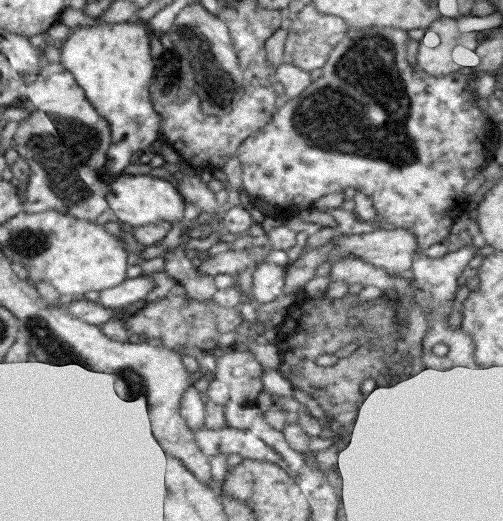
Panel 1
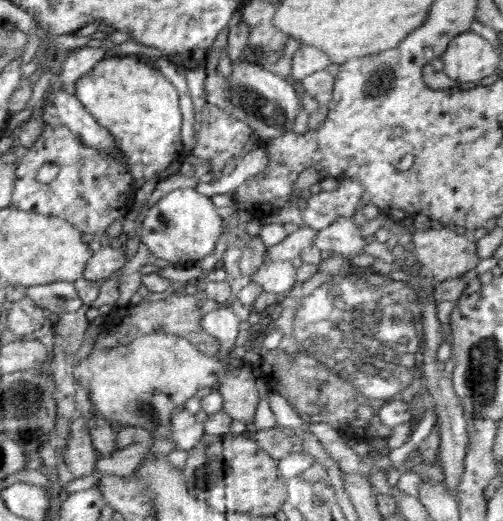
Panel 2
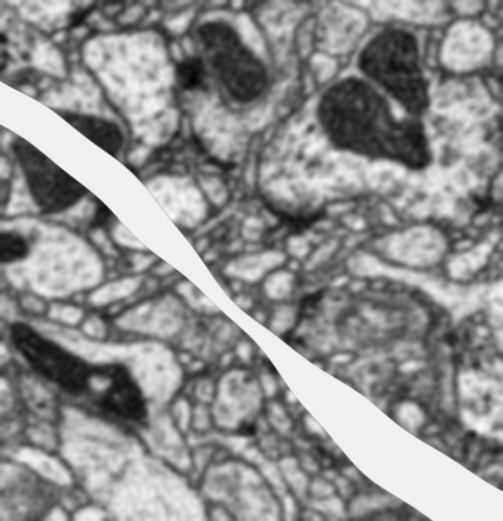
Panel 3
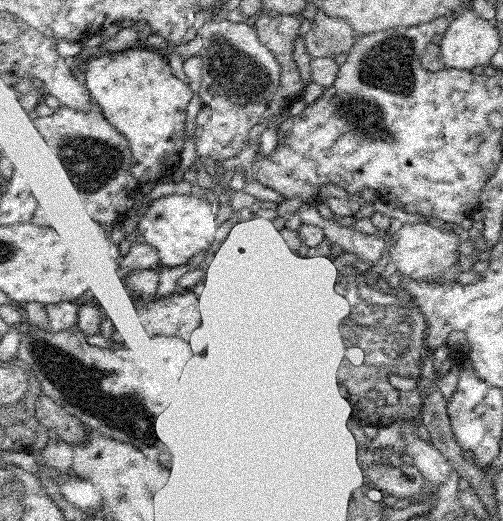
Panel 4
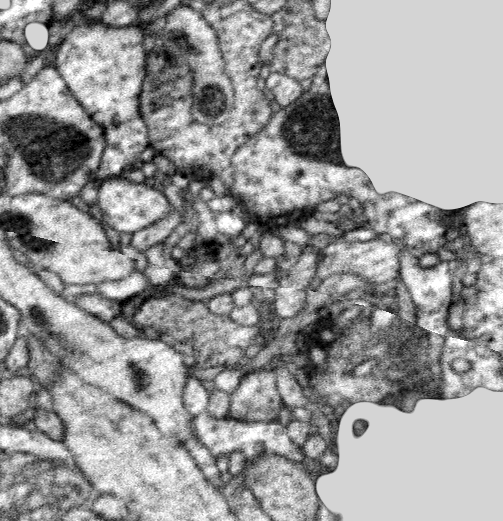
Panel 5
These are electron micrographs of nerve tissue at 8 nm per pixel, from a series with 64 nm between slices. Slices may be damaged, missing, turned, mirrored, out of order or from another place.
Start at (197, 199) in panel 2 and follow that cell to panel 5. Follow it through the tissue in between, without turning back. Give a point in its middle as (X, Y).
(129, 207)

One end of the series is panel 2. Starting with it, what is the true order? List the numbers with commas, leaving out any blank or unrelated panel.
2, 4, 3, 1, 5

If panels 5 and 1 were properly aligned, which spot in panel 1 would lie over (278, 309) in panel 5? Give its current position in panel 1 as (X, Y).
(257, 293)

